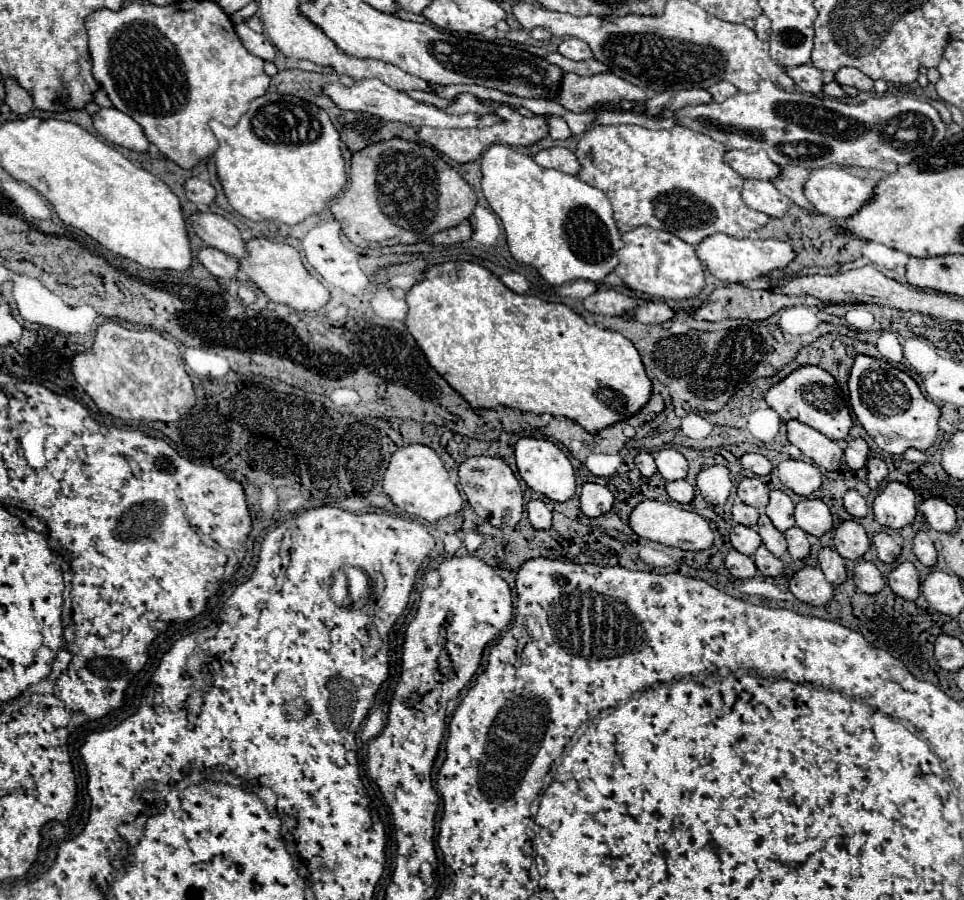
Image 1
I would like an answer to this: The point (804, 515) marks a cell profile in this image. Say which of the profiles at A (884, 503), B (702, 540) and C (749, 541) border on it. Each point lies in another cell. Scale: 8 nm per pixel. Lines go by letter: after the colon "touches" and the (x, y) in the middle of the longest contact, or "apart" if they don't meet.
A: apart
B: apart
C: apart

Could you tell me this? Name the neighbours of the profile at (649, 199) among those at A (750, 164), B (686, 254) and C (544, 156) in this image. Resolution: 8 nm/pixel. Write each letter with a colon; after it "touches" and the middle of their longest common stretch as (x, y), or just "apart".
A: touches (729, 165)
B: touches (661, 229)
C: touches (578, 162)

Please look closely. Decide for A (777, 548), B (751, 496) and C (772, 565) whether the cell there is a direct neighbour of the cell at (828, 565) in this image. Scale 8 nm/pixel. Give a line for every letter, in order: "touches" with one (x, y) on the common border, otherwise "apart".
A: apart
B: apart
C: apart

